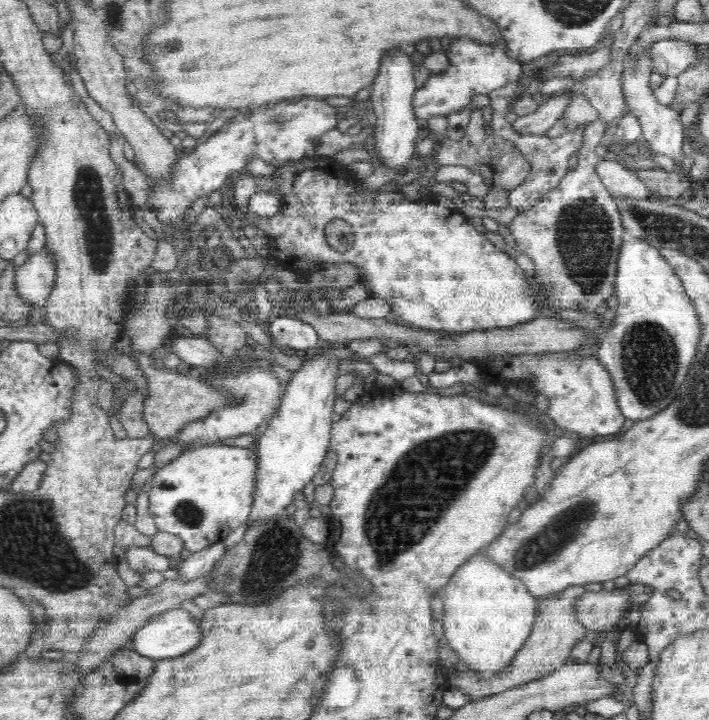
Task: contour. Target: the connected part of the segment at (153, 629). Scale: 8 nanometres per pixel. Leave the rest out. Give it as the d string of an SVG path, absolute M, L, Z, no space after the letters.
M178 608L164 610L134 634L132 649L150 659L182 657L202 642L200 624L190 612Z

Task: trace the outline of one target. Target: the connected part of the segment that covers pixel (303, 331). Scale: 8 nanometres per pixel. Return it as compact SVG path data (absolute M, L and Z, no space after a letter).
M280 316L268 325L274 340L290 349L306 351L320 344L314 327L298 320L296 316Z

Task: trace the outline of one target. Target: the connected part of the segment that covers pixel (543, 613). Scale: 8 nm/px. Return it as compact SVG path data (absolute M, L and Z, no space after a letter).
M570 585L564 592L560 592L562 596L558 600L540 601L530 637L524 642L524 646L518 654L514 656L509 668L504 670L500 676L494 677L492 681L474 680L474 673L460 671L452 678L447 675L448 685L474 695L474 701L480 701L524 684L532 685L540 678L548 676L549 672L561 668L569 660L570 652L576 642L585 638L585 634L588 632L587 628L580 625L575 617L575 600L585 592L583 585Z

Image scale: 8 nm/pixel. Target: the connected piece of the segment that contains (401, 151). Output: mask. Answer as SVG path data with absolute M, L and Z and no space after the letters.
M393 50L382 60L376 78L371 82L371 97L369 105L376 115L376 152L378 158L388 164L390 168L402 168L409 164L414 156L416 140L420 135L420 120L416 118L412 98L416 85L414 85L414 72L412 59L404 50Z

